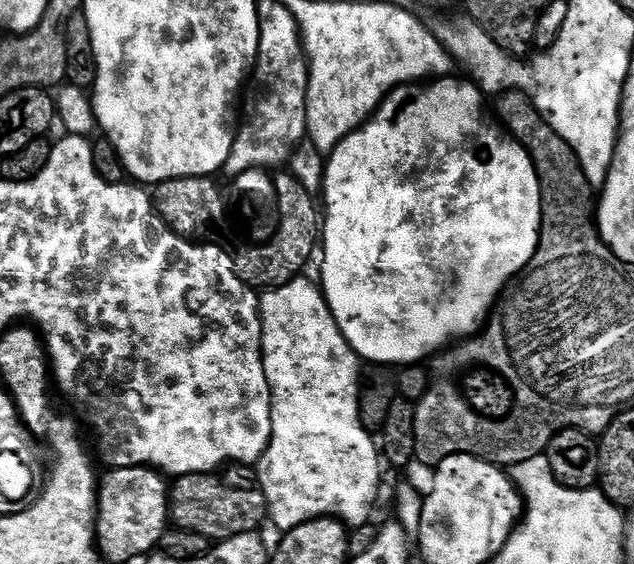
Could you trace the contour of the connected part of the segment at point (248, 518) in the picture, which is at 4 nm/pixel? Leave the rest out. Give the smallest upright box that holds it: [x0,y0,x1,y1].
[170,466,266,542]

